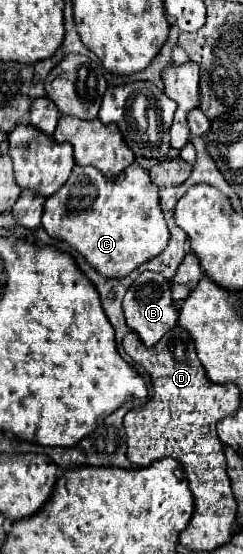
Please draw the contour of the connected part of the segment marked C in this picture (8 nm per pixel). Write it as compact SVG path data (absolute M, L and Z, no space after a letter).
M138 162L128 166L116 180L104 178L100 170L94 170L92 166L74 166L68 182L54 196L46 198L42 228L48 232L48 236L70 244L104 278L124 278L140 264L162 254L168 244L168 226L160 210L158 190L160 188L150 182L148 172Z

